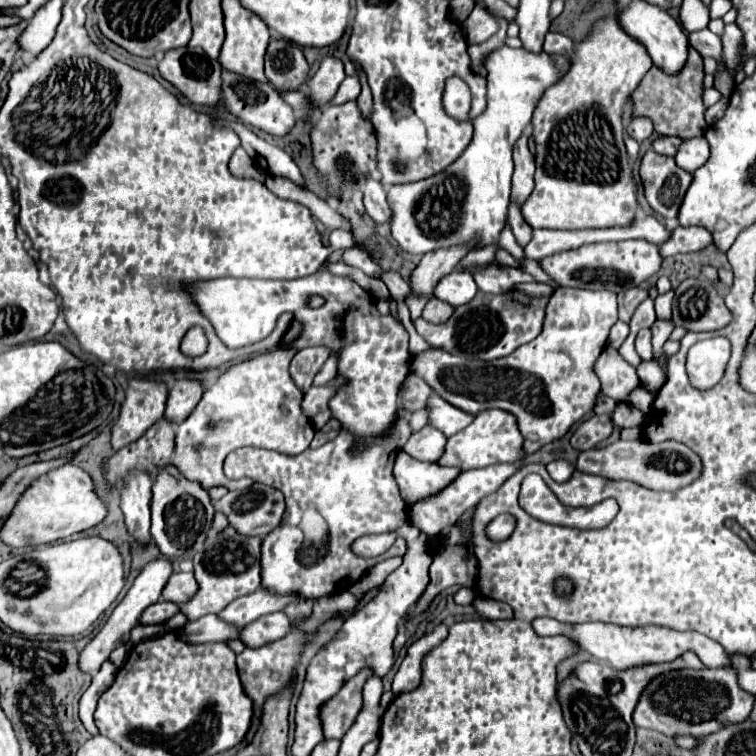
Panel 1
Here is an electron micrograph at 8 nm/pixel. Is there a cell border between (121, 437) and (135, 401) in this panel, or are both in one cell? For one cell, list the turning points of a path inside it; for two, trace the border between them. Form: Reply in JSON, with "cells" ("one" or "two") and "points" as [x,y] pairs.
{"cells":"one","points":[[124,417]]}

